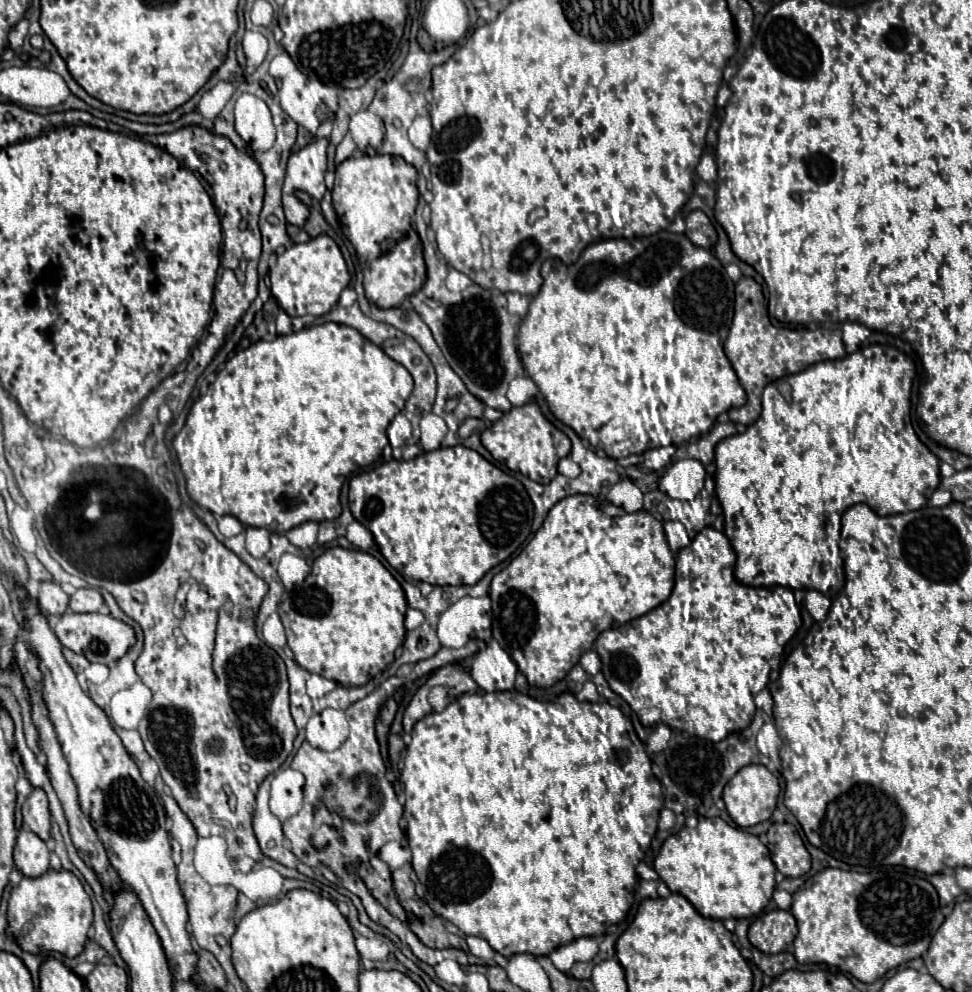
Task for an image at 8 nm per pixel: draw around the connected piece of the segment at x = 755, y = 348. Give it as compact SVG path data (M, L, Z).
M743 276L735 284L735 316L733 324L729 328L727 340L723 344L725 354L741 382L741 386L747 392L747 402L741 408L731 408L729 420L741 422L745 426L753 424L759 418L761 412L761 392L763 388L787 374L801 372L809 368L811 364L823 362L823 360L837 360L845 356L845 346L841 340L841 330L827 330L827 328L799 328L799 330L785 330L775 328L771 324L765 296L761 286L749 278Z

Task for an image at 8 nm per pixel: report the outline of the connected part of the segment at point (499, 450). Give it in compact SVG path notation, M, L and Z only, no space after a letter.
M535 402L515 406L505 412L503 418L493 422L493 426L481 434L481 442L497 462L505 464L513 472L529 476L539 484L549 484L557 476L557 462L571 452L571 440L541 414Z

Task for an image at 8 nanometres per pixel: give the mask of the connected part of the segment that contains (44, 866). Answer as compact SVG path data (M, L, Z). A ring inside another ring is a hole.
M31 830L19 832L13 858L15 858L15 866L29 878L41 876L43 872L49 870L49 848L45 840L41 840Z

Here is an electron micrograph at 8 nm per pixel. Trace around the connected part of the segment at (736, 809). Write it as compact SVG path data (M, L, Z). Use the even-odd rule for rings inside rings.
M749 764L745 768L741 768L725 786L723 790L723 800L727 806L727 812L731 816L731 820L739 826L739 828L749 828L755 824L761 824L765 820L771 818L775 804L777 804L777 796L779 796L779 780L775 774L771 774L763 764Z

